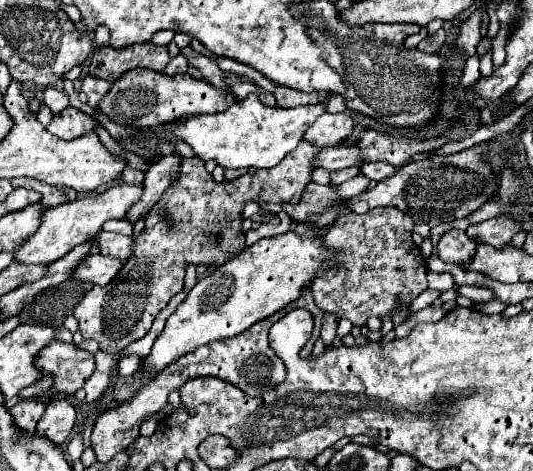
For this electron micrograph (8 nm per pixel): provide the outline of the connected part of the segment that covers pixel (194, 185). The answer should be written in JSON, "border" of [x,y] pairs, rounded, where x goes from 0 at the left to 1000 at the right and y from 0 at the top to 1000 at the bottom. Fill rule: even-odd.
{"border":[[[567,299],[567,308],[559,308],[548,325],[540,325],[540,333],[525,342],[525,350],[510,359],[484,359],[473,372],[462,367],[439,384],[417,384],[417,389],[405,389],[398,380],[398,372],[383,359],[383,342],[368,342],[368,333],[345,338],[338,380],[319,393],[308,418],[293,431],[293,444],[285,444],[285,452],[274,461],[270,490],[259,503],[251,503],[248,546],[233,554],[225,580],[210,592],[210,601],[203,601],[199,609],[169,614],[158,626],[158,635],[143,648],[139,673],[150,686],[150,707],[158,711],[158,720],[180,720],[188,728],[188,741],[203,749],[225,749],[244,728],[266,720],[285,694],[289,673],[300,665],[300,656],[311,652],[323,626],[341,618],[353,563],[379,558],[386,567],[413,571],[420,554],[443,546],[462,524],[462,503],[454,495],[454,444],[465,427],[522,431],[522,435],[533,435],[533,431],[555,435],[555,427],[563,427],[574,393],[582,389],[582,376],[589,363],[585,333],[593,333],[593,325],[600,325],[593,308],[578,308],[578,299]]]}

